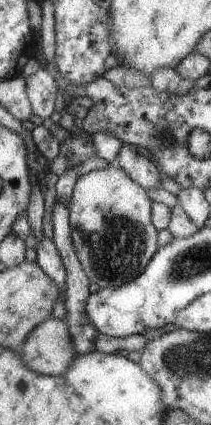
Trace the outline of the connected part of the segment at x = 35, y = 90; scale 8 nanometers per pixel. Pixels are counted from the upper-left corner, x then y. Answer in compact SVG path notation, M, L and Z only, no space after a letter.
M44 68L29 75L25 80L33 113L43 119L49 118L54 113L54 102L58 91L56 79Z

